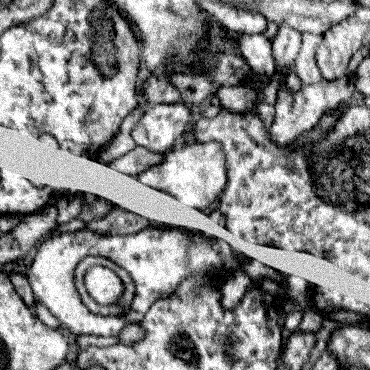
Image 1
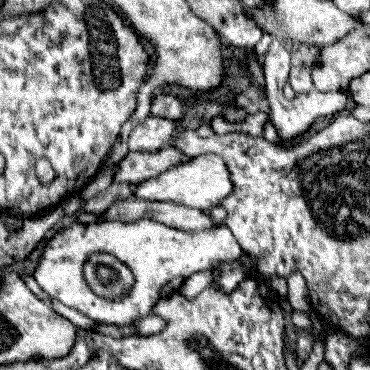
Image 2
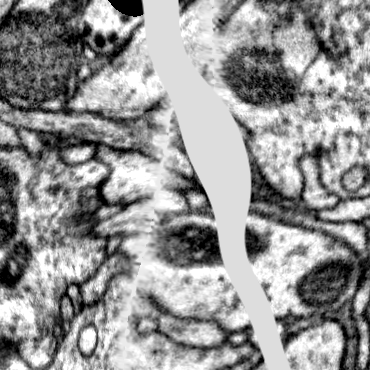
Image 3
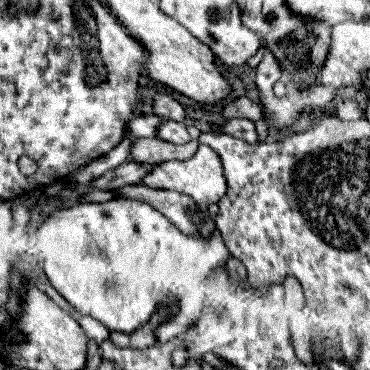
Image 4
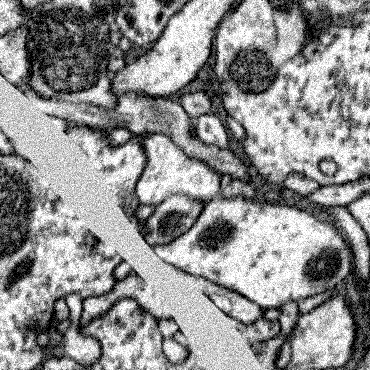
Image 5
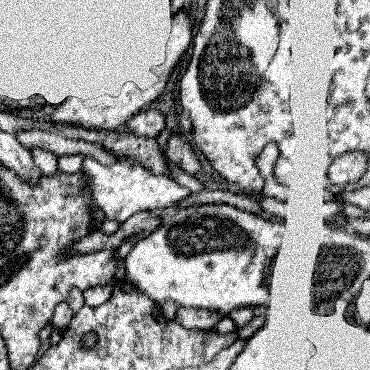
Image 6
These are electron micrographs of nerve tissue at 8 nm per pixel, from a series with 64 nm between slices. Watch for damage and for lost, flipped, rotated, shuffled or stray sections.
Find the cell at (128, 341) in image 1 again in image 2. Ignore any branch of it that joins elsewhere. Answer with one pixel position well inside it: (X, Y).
(154, 324)

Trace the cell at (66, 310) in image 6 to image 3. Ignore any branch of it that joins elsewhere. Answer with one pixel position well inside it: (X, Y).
(66, 309)

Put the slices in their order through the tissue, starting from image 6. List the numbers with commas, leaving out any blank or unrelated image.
6, 3, 5, 4, 2, 1

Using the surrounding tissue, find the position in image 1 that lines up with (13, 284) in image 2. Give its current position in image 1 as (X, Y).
(9, 295)

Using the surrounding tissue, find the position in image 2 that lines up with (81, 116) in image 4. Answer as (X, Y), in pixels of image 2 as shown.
(92, 120)

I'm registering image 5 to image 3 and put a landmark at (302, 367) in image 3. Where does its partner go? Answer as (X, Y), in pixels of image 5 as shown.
(304, 349)

